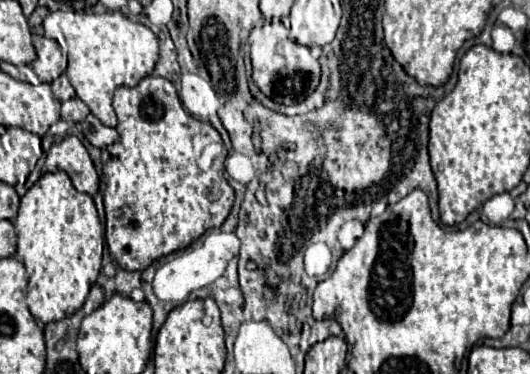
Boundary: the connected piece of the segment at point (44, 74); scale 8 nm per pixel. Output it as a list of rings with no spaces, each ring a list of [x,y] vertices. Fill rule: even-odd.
[[[34,35],[34,37],[32,37],[32,43],[34,43],[34,47],[36,47],[36,61],[26,65],[16,66],[22,67],[22,71],[26,73],[26,81],[24,81],[24,79],[18,80],[32,85],[52,83],[52,81],[54,81],[56,77],[60,77],[66,69],[66,59],[64,59],[64,55],[62,55],[62,51],[60,51],[60,45],[58,45],[54,39],[48,39],[42,37],[42,35]]]

